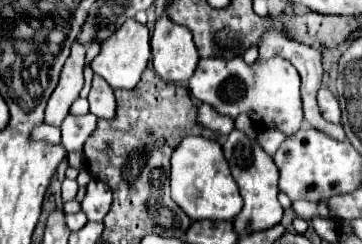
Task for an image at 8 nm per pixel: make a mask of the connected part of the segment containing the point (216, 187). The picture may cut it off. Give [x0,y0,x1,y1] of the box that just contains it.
[170,135,242,221]

